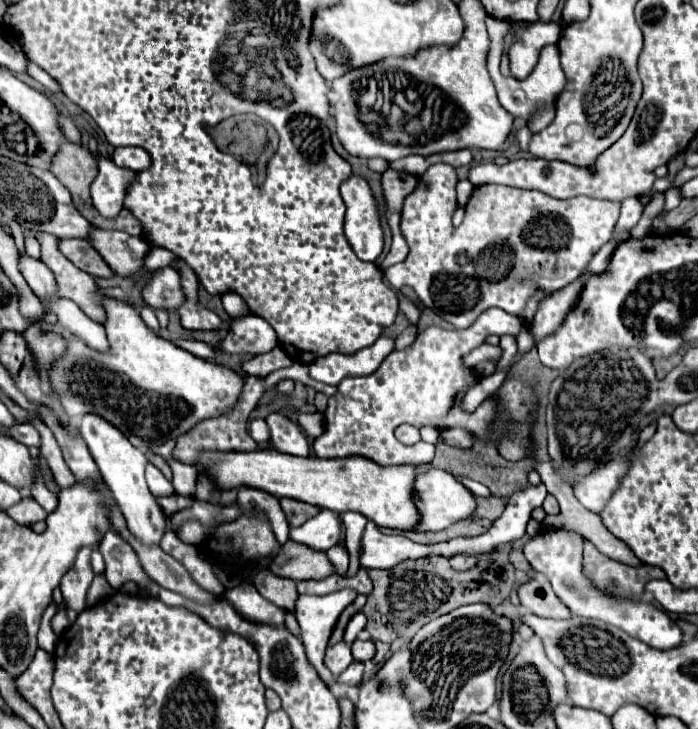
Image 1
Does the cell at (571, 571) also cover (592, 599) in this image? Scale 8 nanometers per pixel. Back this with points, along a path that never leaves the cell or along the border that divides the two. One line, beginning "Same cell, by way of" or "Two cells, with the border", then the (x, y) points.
Same cell, by way of (579, 585)

